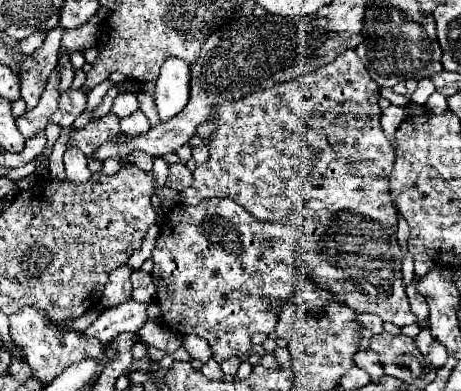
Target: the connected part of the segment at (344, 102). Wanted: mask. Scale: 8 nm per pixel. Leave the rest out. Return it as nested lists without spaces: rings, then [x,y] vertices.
[[[347,49],[341,55],[335,57],[333,63],[323,65],[321,69],[309,73],[309,77],[299,77],[281,85],[273,85],[273,89],[265,89],[259,93],[251,93],[245,99],[237,103],[223,103],[219,105],[213,113],[215,117],[211,123],[215,123],[215,131],[209,135],[209,161],[199,163],[193,169],[193,183],[181,191],[181,203],[185,205],[197,205],[201,199],[207,197],[231,197],[237,201],[241,207],[245,207],[257,221],[273,221],[281,225],[293,225],[301,229],[303,241],[301,249],[297,251],[295,263],[299,269],[303,269],[319,287],[325,287],[333,297],[357,313],[373,313],[379,315],[383,321],[391,321],[397,327],[415,323],[415,315],[409,309],[409,297],[405,293],[403,285],[403,275],[401,275],[401,247],[397,243],[397,207],[391,201],[391,191],[389,191],[389,173],[393,171],[395,163],[395,151],[389,145],[389,139],[385,137],[381,129],[381,107],[379,107],[379,85],[369,77],[363,61],[355,53],[355,49]]]

